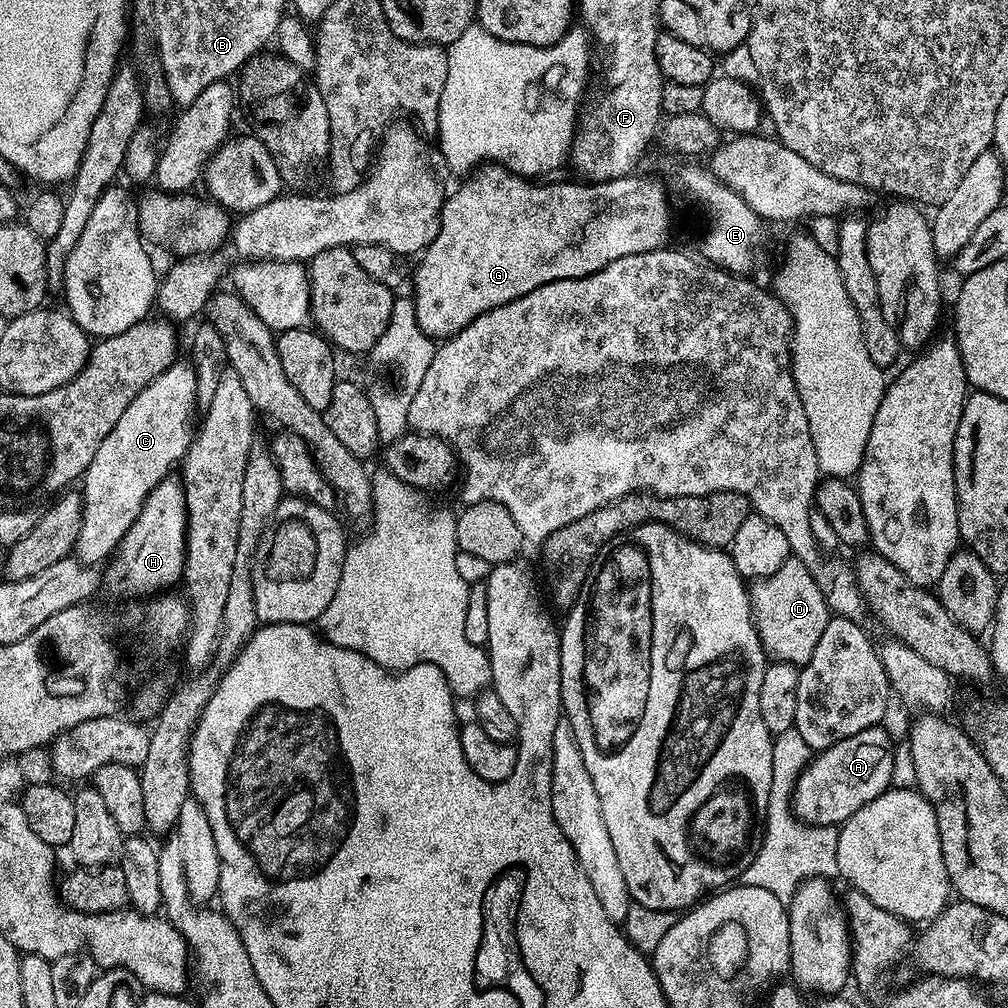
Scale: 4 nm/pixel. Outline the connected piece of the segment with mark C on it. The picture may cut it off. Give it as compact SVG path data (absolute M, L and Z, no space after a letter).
M177 362L169 366L162 374L158 374L158 378L154 378L154 382L150 382L143 390L134 398L134 402L130 402L130 406L126 406L126 414L122 414L122 418L118 418L118 423L114 426L114 430L110 430L110 434L106 434L106 438L102 438L102 446L98 446L98 454L94 454L94 462L90 462L90 466L85 470L82 477L82 499L84 509L82 510L82 526L78 530L78 538L74 547L75 559L81 564L89 566L99 565L99 560L107 561L109 557L115 553L120 547L122 538L126 534L126 530L130 530L130 526L138 518L138 514L142 510L142 506L146 502L146 498L155 490L164 480L169 479L172 467L174 469L183 461L184 456L188 452L194 439L194 426L192 428L192 419L196 416L198 405L196 402L196 370L191 363Z

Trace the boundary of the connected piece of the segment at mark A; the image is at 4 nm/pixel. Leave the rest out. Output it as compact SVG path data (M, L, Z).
M884 726L867 728L862 734L854 734L854 738L846 738L834 746L823 749L813 755L808 768L798 778L794 793L794 812L803 823L822 828L831 828L845 824L862 806L874 802L892 784L894 770L894 740L888 737Z

